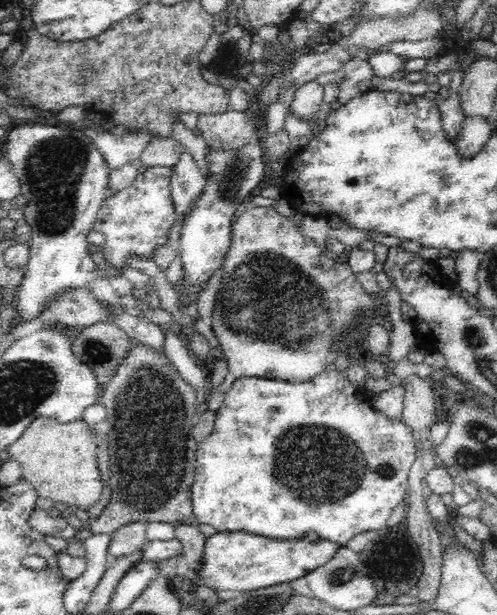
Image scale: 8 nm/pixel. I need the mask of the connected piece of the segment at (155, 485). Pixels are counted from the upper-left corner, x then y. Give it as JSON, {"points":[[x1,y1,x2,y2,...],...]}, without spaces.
{"points":[[137,343,134,344,134,348,128,352,128,356,124,358,123,362,120,364,116,376,108,382,102,389,100,394,100,400,107,410,107,420,110,430,107,430,108,440,110,442,108,454,109,454,109,464,110,470,112,470,112,478,110,478,110,488,112,488,112,494,110,494,110,500,106,502,106,506,100,515,93,520,86,521,86,527,90,529,92,534,106,533,112,534,116,530,122,528,122,526,128,526,128,524,138,524,138,522,145,522,145,524,150,524,151,522,161,522,162,524,169,524,176,529,176,526,186,526,186,524,193,524,194,526,199,526,196,522,196,515,192,510,192,485,195,480,195,462,196,454,198,450,199,442,194,439,193,428,196,426,196,422,199,419,199,411,196,407,196,391,190,385,188,385,184,379,180,376,179,372,170,360,164,354,159,352,152,352,149,348,142,346]]}

